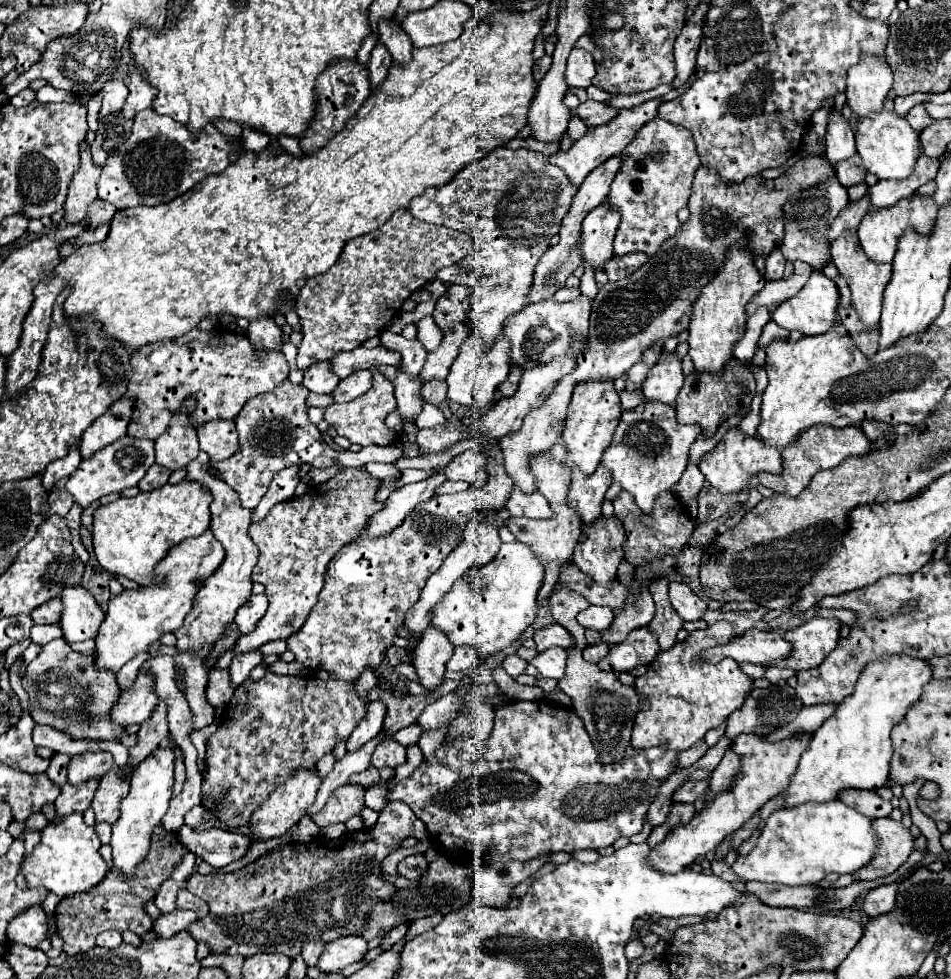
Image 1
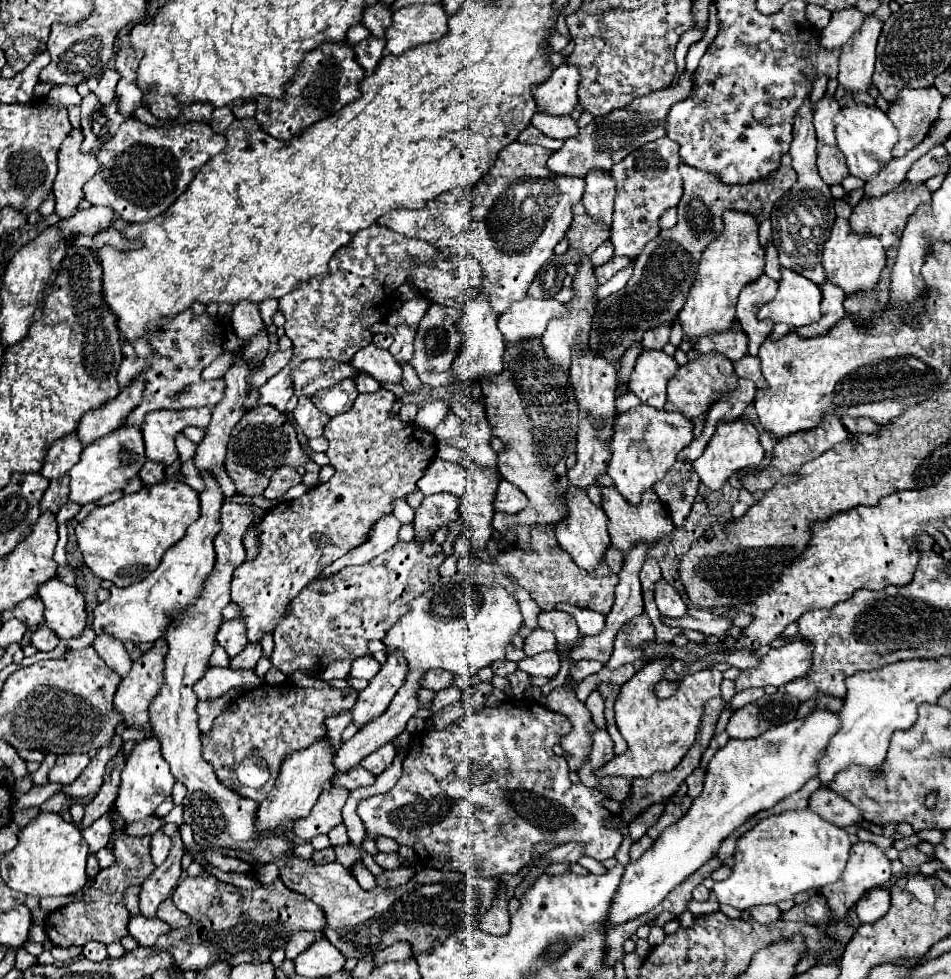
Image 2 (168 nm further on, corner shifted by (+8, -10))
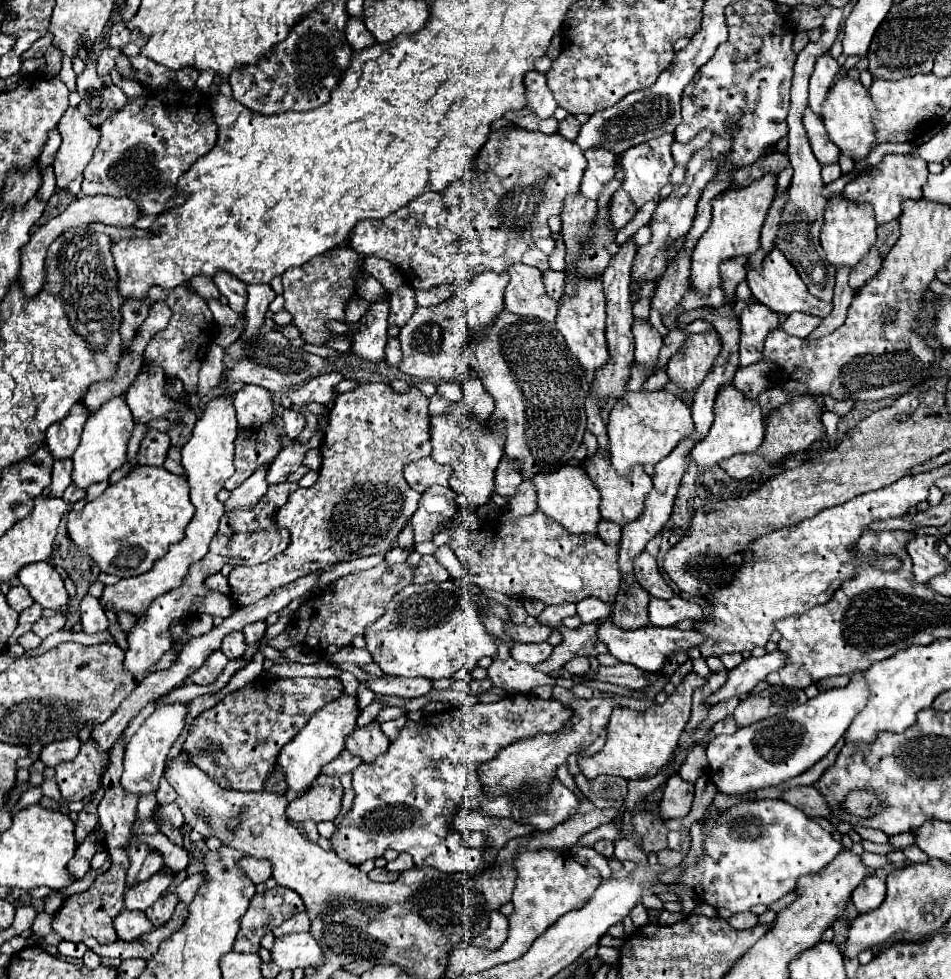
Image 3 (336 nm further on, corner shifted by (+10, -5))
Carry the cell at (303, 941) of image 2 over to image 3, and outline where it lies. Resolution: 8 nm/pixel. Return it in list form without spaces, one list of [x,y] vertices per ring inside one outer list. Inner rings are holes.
[[[299,913],[299,915],[293,915],[291,919],[287,919],[283,925],[275,927],[273,935],[283,937],[283,935],[291,935],[291,933],[303,933],[303,931],[309,931],[309,927],[311,927],[311,921],[309,921],[307,913]]]

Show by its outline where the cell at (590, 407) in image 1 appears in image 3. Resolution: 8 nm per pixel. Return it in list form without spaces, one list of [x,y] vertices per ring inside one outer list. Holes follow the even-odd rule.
[[[591,279],[591,283],[583,283],[575,299],[567,299],[567,303],[559,303],[557,329],[563,333],[571,355],[579,359],[581,367],[587,373],[595,373],[597,369],[609,363],[609,349],[605,339],[605,299],[599,279]]]

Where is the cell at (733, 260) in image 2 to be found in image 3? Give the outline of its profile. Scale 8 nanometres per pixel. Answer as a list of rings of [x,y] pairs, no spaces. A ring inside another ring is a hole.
[[[765,175],[763,179],[757,179],[755,183],[747,187],[731,187],[731,191],[723,191],[717,195],[713,205],[713,217],[709,229],[701,235],[693,249],[693,261],[691,261],[691,287],[693,291],[705,299],[713,287],[721,287],[721,263],[727,259],[735,259],[741,255],[751,255],[761,247],[759,231],[763,227],[767,209],[773,203],[775,195],[775,175]]]

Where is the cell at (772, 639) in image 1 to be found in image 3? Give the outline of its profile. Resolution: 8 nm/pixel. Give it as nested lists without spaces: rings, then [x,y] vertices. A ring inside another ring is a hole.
[[[603,621],[599,625],[599,639],[609,647],[609,653],[617,657],[623,663],[631,663],[647,673],[659,673],[667,661],[667,657],[675,651],[689,651],[701,643],[705,643],[709,637],[699,631],[679,631],[677,627],[655,627],[647,625],[635,631],[619,629],[611,621]]]

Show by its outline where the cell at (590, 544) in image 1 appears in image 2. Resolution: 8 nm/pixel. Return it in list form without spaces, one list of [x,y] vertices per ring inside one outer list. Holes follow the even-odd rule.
[[[569,486],[569,490],[565,492],[563,496],[565,500],[565,508],[567,508],[567,516],[565,520],[561,520],[557,524],[555,530],[555,538],[559,542],[559,546],[569,552],[569,556],[573,558],[573,562],[591,572],[593,568],[597,568],[597,564],[601,562],[607,546],[609,546],[609,532],[607,532],[607,514],[595,506],[589,498],[587,498],[587,492],[577,492],[577,488]]]

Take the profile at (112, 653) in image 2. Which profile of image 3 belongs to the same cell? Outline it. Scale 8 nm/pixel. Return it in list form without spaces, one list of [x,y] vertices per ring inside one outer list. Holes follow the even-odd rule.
[[[85,595],[81,601],[81,625],[85,633],[103,633],[109,627],[105,611],[99,607],[99,599]]]

